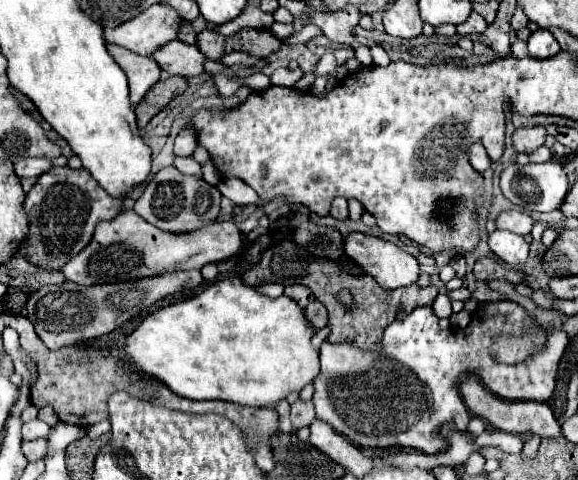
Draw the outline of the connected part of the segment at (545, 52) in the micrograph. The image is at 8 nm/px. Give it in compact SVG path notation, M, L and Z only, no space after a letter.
M540 28L540 30L532 32L532 36L528 38L528 52L534 58L550 58L560 52L560 44L548 30Z

